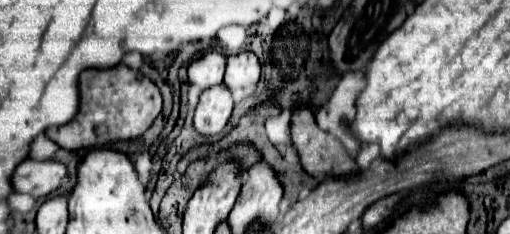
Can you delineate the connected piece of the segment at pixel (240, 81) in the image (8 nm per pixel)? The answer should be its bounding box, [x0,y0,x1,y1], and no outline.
[224,52,260,90]

